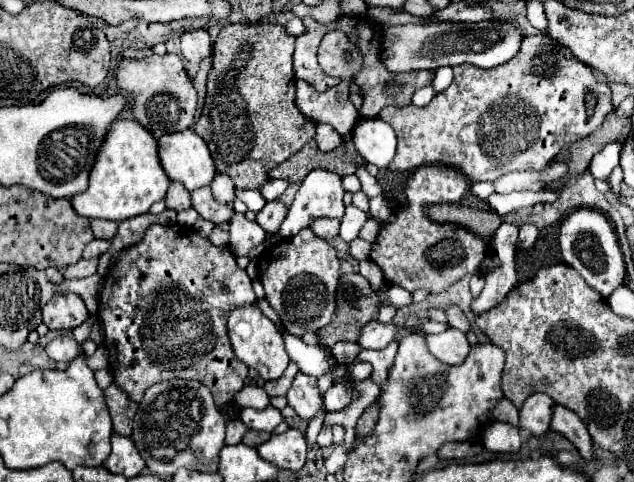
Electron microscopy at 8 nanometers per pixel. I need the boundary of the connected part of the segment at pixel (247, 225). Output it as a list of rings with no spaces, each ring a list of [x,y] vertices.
[[[234,212],[228,224],[230,224],[230,248],[236,256],[246,256],[250,248],[264,242],[266,238],[266,232],[260,228],[260,224],[248,220],[240,212]]]

